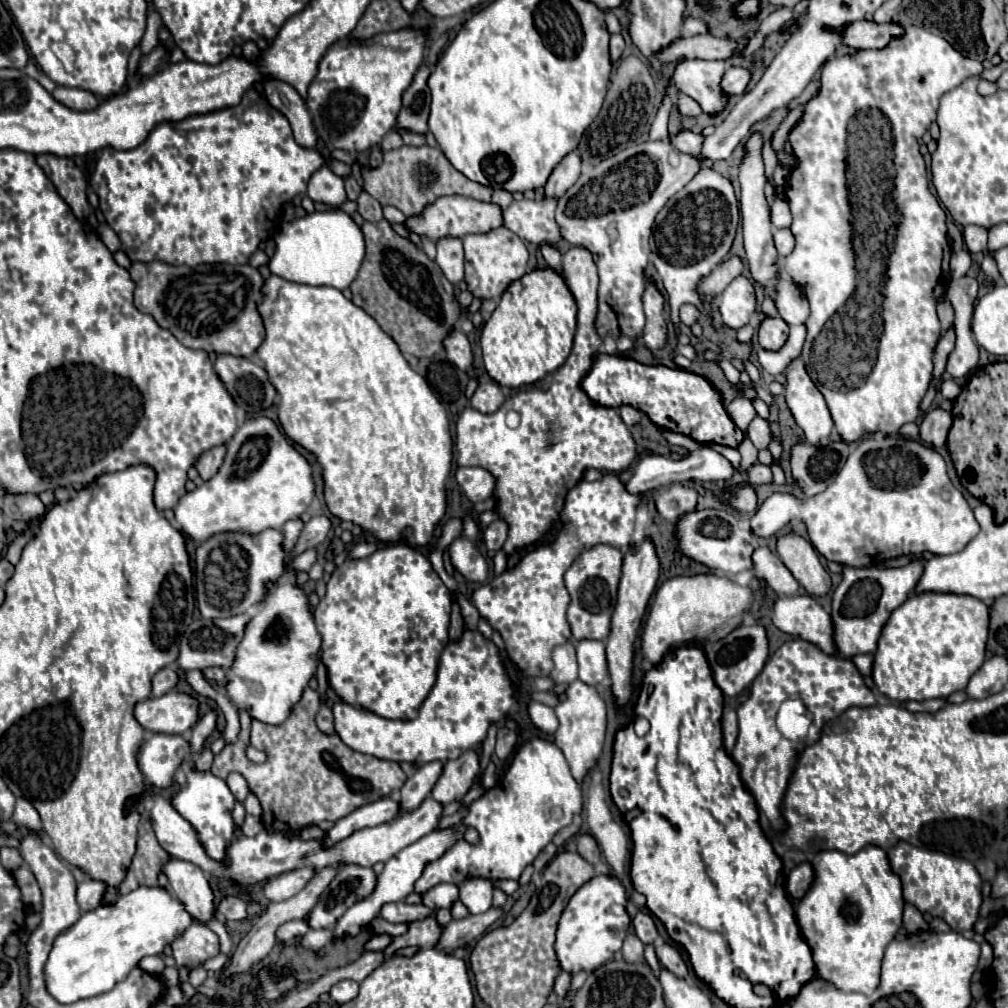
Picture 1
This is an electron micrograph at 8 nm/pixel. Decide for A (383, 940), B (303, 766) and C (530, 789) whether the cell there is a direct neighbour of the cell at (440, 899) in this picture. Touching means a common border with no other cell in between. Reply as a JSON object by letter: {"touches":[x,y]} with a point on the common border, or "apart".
{"A":"apart","B":"apart","C":{"touches":[439,883]}}

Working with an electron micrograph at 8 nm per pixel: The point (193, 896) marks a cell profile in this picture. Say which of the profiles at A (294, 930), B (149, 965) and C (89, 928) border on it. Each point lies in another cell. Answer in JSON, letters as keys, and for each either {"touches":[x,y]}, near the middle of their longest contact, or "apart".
{"A":"apart","B":"apart","C":{"touches":[182,903]}}

